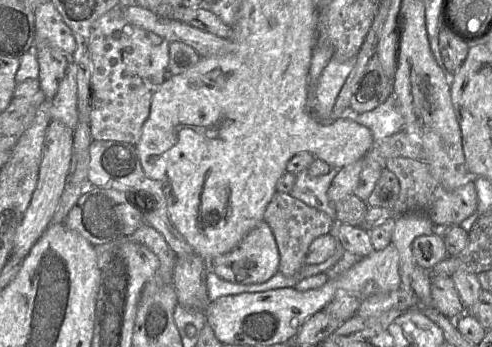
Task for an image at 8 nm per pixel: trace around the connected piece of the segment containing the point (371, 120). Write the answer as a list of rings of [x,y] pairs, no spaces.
[[[394,94],[371,111],[352,113],[351,118],[371,131],[375,143],[404,129],[404,119]]]

